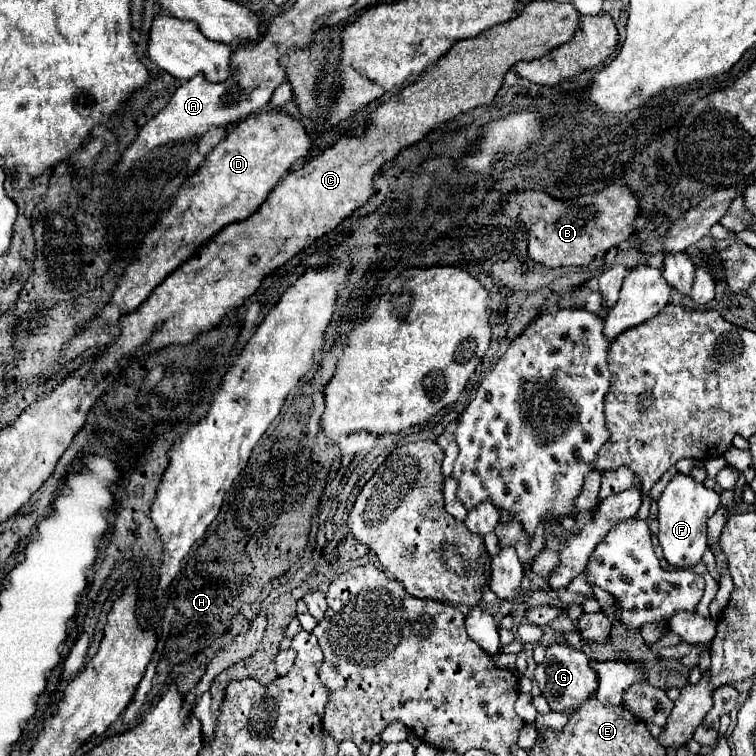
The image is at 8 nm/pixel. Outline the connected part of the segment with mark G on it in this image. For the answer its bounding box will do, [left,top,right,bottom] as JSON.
[536,646,598,712]

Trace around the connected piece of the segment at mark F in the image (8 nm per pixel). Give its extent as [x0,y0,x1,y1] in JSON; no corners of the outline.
[658,474,720,570]

